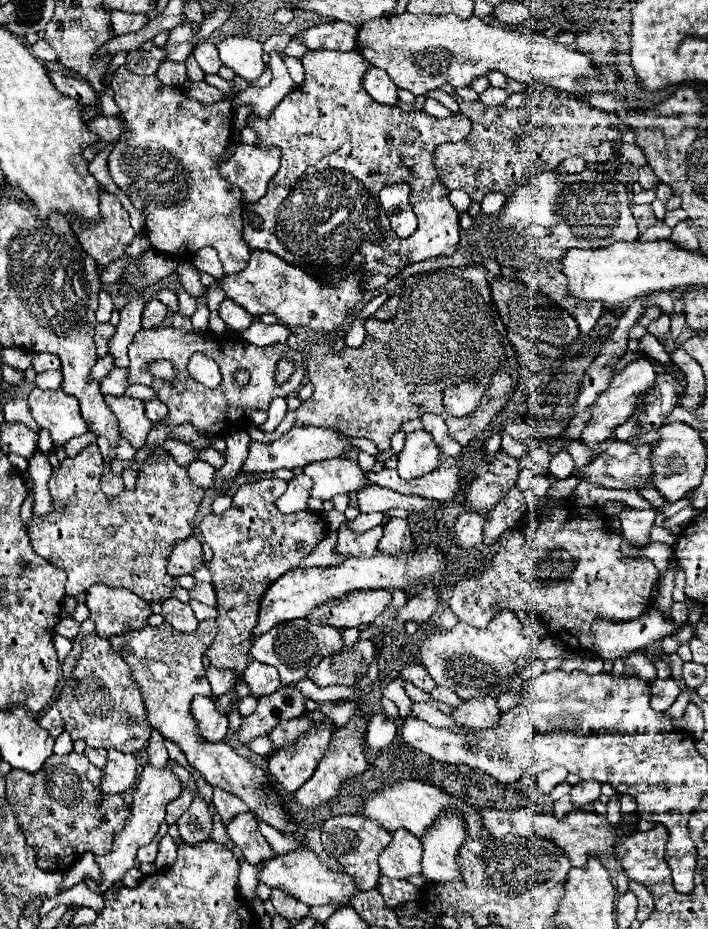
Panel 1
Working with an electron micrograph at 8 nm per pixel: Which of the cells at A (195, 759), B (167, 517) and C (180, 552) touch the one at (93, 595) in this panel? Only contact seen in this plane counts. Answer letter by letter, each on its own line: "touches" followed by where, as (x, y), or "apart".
A: touches (126, 632)
B: touches (120, 587)
C: apart

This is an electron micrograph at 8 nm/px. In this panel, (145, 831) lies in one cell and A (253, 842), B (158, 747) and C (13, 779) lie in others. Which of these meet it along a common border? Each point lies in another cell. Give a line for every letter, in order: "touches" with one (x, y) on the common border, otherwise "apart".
A: apart
B: touches (156, 766)
C: touches (118, 832)

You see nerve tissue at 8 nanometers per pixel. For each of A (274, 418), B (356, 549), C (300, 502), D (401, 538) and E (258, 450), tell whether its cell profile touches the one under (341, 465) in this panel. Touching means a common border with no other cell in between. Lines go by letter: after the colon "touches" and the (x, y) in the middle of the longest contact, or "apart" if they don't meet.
A: apart
B: apart
C: touches (311, 483)
D: apart
E: touches (324, 459)

